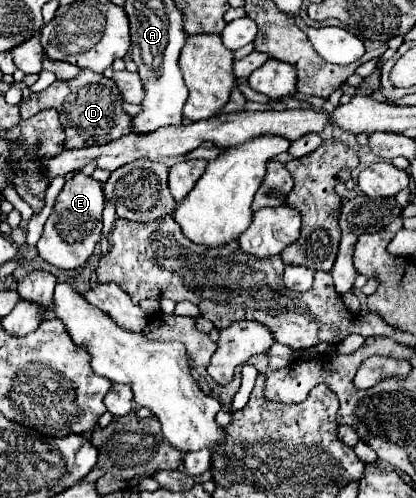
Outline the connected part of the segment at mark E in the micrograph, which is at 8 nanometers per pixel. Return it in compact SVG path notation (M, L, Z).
M77 172L71 180L65 182L63 190L59 192L59 196L55 200L53 212L45 222L43 236L39 238L39 242L36 244L39 256L49 264L53 260L55 260L55 264L57 264L57 260L65 264L67 250L69 250L69 236L73 236L73 268L83 266L91 258L91 254L93 254L93 250L101 238L103 206L105 206L105 198L101 192L101 182L93 180L91 176Z

